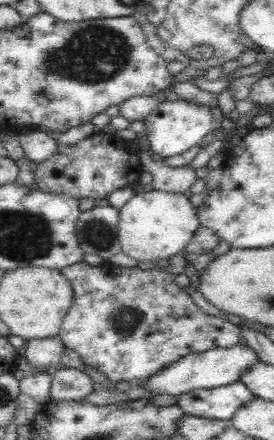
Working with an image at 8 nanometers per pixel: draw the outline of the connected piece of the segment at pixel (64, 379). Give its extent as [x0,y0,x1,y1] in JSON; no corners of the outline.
[51,367,94,401]

